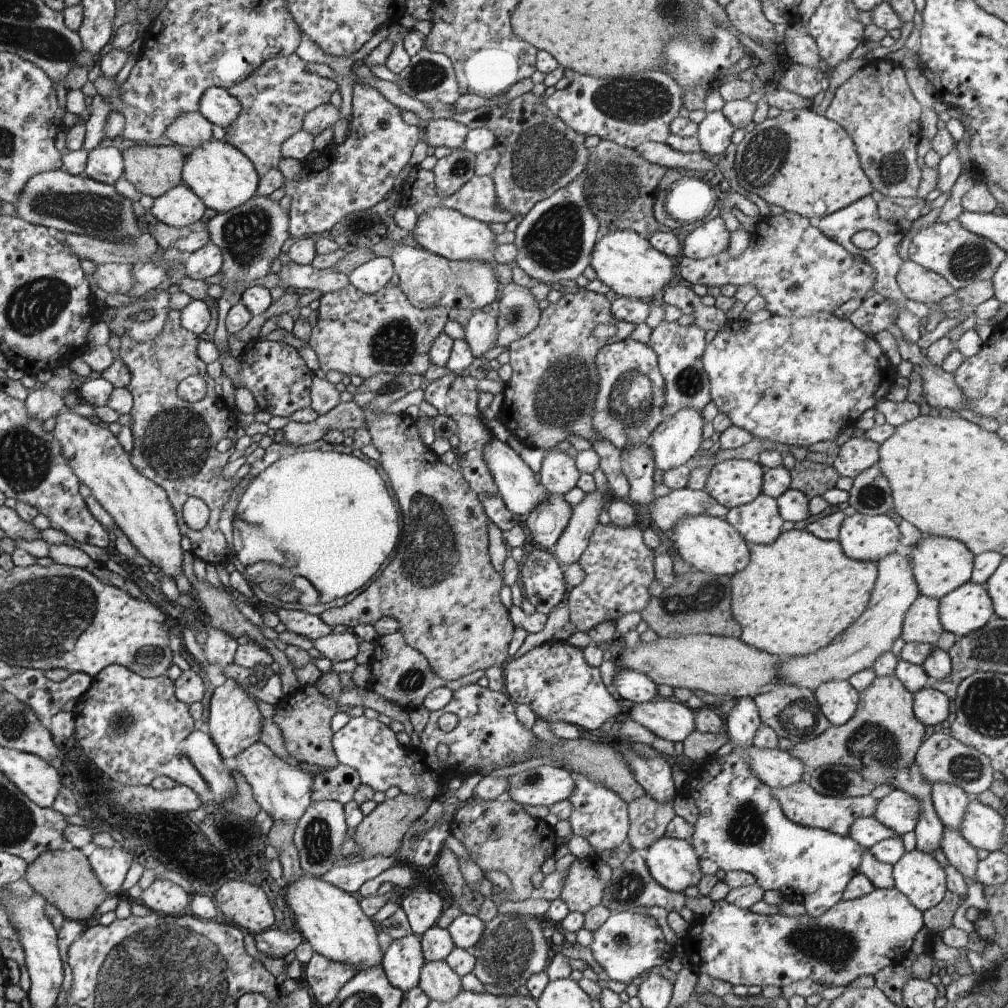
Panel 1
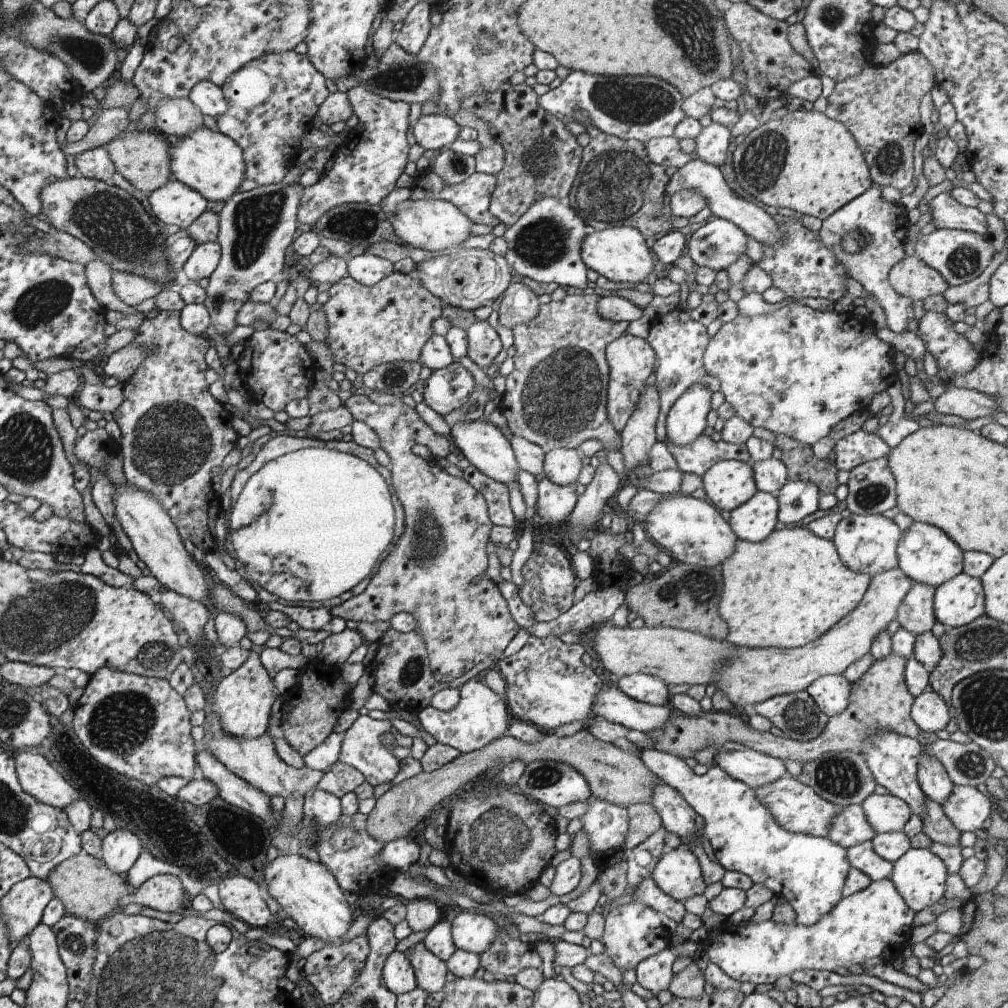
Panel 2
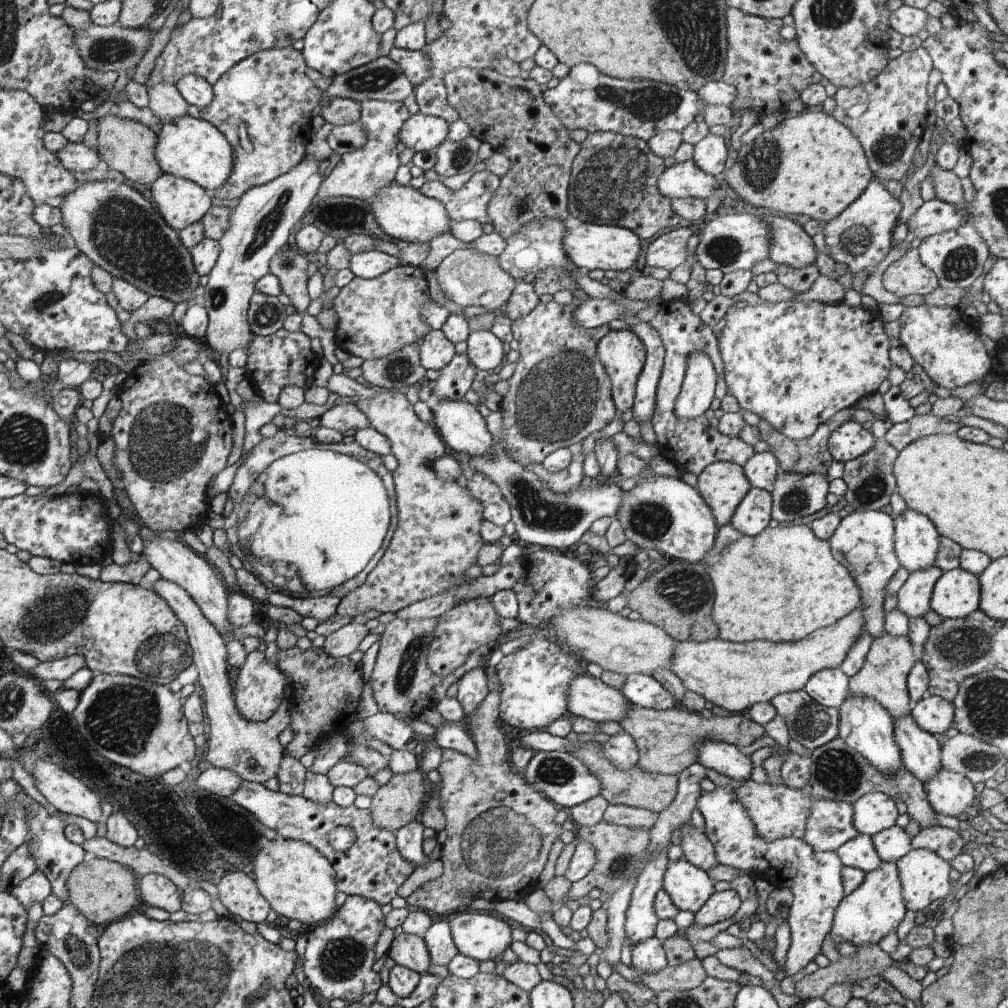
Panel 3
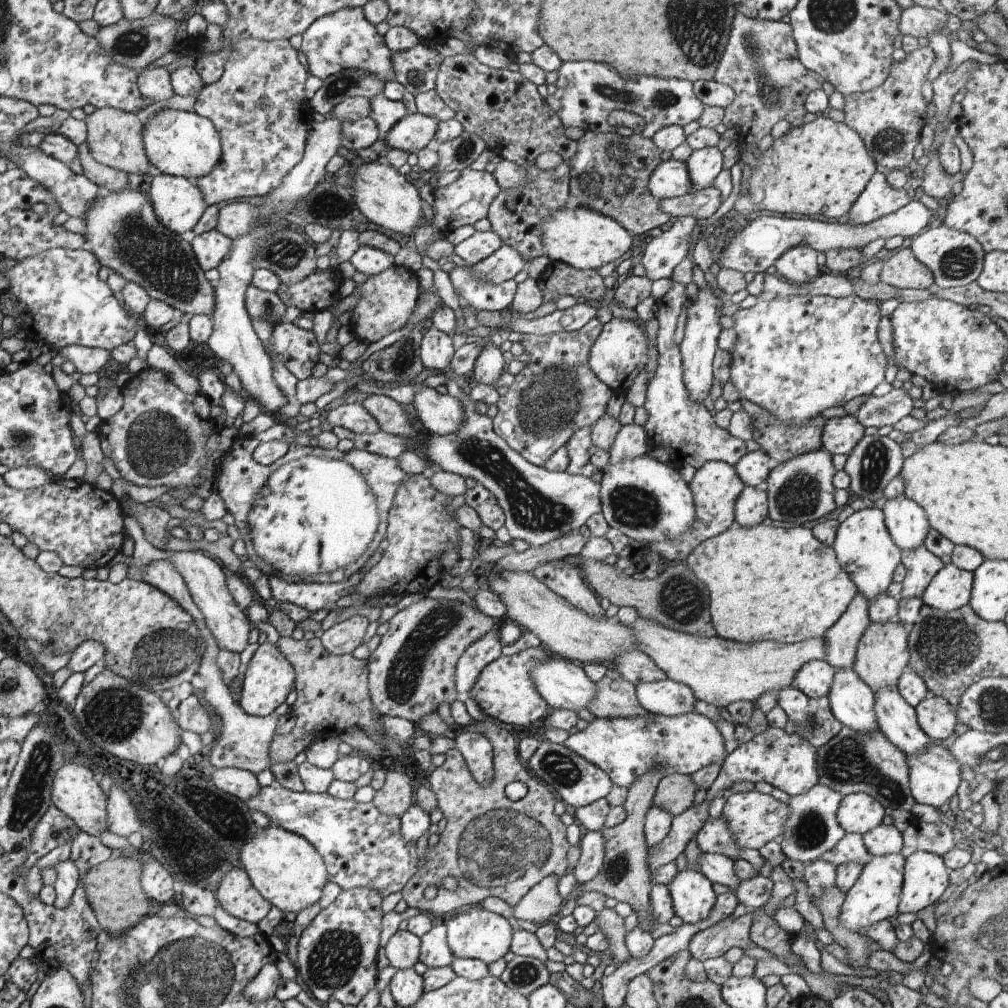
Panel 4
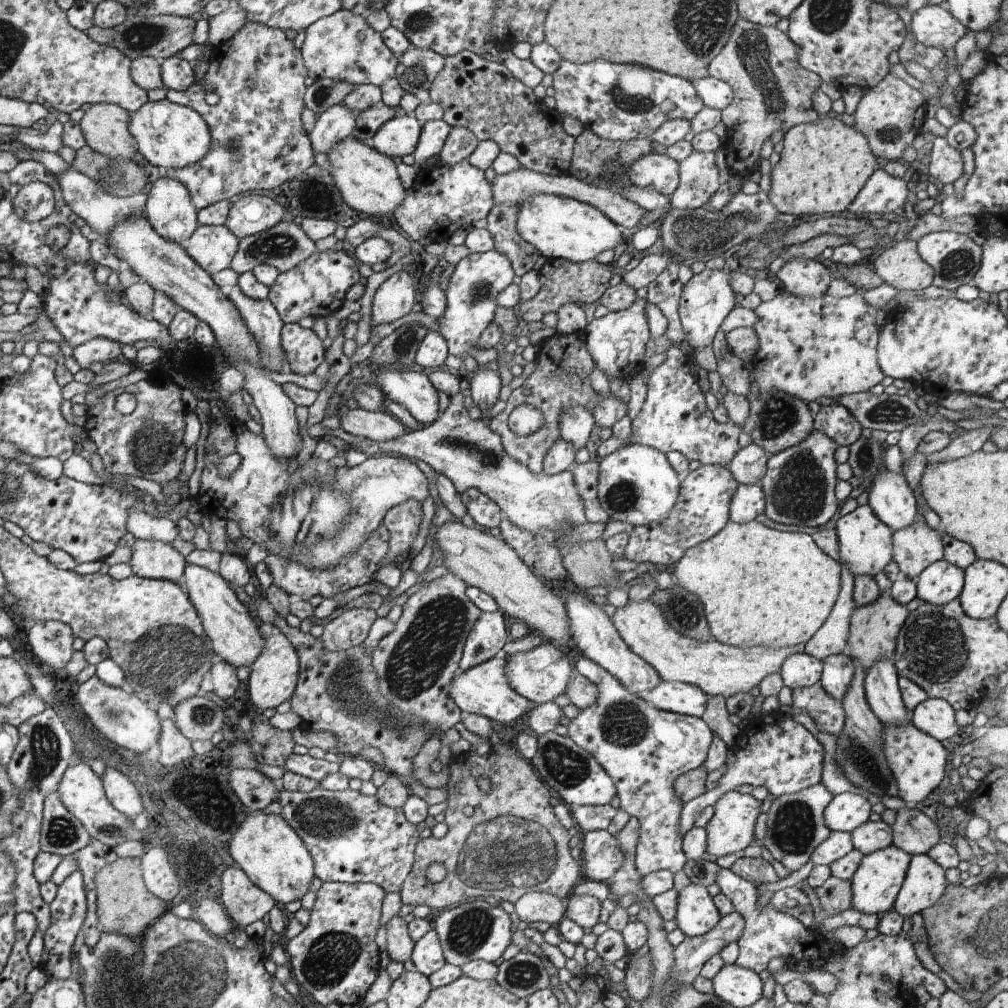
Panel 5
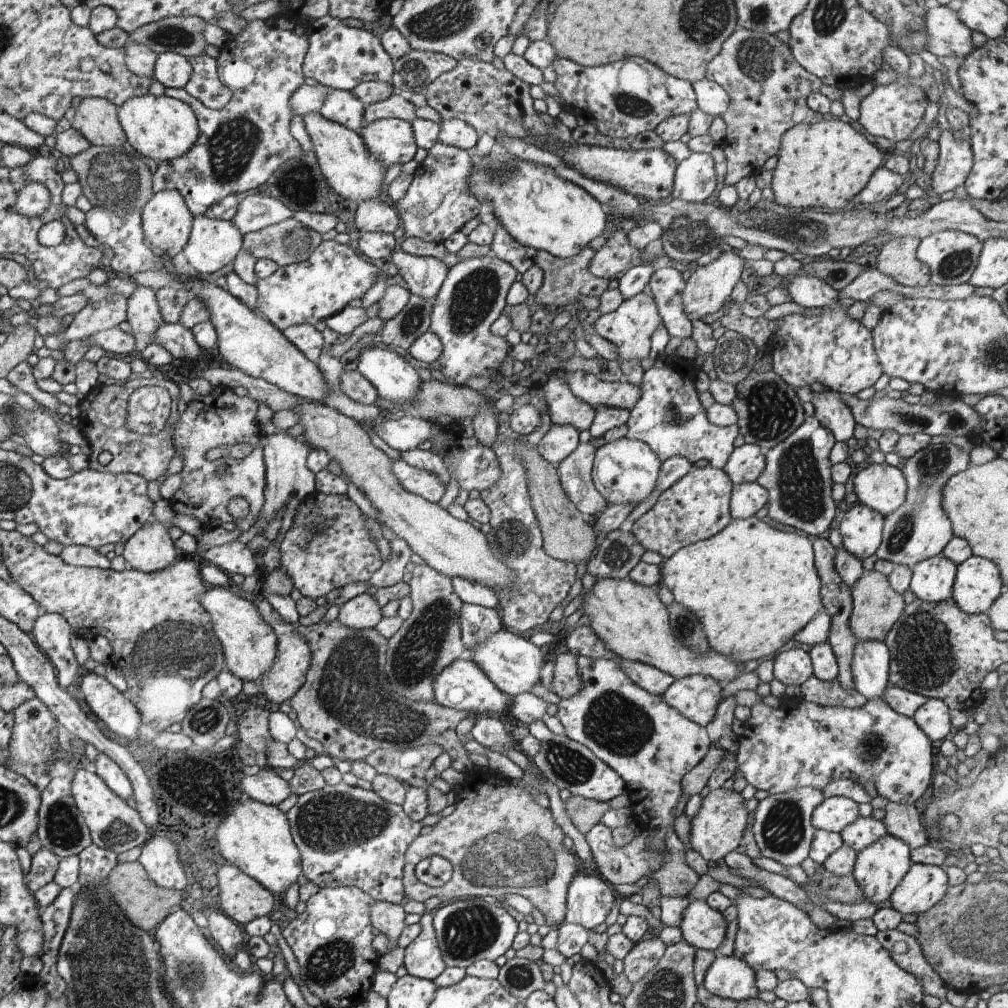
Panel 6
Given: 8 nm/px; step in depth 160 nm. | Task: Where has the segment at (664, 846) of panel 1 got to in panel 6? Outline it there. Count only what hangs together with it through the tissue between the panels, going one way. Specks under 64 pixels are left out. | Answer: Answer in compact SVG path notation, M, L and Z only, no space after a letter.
M696 901L684 911L680 928L689 945L716 952L724 942L728 925L725 914L710 908L706 901Z

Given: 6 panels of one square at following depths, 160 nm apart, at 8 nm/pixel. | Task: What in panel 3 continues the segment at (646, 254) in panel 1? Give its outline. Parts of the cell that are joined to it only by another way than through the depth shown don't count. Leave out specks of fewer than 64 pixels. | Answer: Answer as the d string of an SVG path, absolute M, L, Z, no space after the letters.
M582 222L576 228L566 230L566 234L562 238L562 246L564 246L564 252L568 254L570 261L578 268L583 268L588 272L600 269L623 274L630 268L636 270L634 266L636 266L637 257L641 252L640 240L632 230L625 227Z

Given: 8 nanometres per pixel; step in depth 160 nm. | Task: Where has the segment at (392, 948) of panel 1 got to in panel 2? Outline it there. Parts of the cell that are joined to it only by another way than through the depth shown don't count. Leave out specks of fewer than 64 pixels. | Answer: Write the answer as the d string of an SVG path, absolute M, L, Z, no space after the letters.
M394 950L384 964L383 975L385 987L397 996L411 992L418 987L409 951Z

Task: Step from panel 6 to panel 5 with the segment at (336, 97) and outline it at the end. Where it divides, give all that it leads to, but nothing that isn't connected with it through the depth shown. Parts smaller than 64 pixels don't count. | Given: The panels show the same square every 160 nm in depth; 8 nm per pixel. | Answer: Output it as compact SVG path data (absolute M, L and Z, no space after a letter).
M344 103L331 106L320 114L309 134L314 151L327 155L339 140L350 136L355 130L358 114Z

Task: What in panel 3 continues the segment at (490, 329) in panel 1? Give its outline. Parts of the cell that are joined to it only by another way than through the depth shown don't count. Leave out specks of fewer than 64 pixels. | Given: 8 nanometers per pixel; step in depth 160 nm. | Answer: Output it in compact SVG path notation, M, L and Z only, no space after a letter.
M490 330L472 332L467 342L468 360L477 370L489 373L502 364L504 344Z

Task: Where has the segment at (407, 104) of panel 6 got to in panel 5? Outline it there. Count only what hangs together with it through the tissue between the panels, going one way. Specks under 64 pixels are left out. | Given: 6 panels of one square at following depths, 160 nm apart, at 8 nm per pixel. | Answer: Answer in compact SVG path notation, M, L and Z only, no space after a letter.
M380 102L378 105L371 106L358 114L355 130L350 136L366 142L379 131L384 123L402 114L400 108L391 107L384 102Z

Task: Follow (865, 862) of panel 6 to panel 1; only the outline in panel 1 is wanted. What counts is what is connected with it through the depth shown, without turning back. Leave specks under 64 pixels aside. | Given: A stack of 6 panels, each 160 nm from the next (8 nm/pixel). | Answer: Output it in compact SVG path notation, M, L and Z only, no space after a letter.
M895 887L890 890L875 888L868 896L856 900L841 899L824 914L813 918L803 916L761 916L749 909L738 908L725 899L714 902L708 916L695 921L683 939L684 961L699 976L709 975L716 980L743 986L776 986L784 988L802 980L814 980L825 989L848 987L855 979L874 975L882 968L900 965L911 952L914 939L924 928L923 912L910 903Z

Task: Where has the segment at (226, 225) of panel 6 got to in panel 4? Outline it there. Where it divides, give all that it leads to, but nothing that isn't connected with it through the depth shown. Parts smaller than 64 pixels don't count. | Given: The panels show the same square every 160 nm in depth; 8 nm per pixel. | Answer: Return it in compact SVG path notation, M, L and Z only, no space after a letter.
M218 230L200 234L192 240L191 246L195 250L196 259L199 262L199 267L203 271L218 269L220 262L224 261L228 252L232 250L232 239L226 238L224 234L220 234Z

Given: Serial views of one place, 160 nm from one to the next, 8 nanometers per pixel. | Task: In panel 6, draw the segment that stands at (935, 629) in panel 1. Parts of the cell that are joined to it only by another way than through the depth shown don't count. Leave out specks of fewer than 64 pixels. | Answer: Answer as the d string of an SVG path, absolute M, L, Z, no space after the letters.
M952 440L928 443L928 446L905 459L901 471L907 482L907 497L896 510L883 517L882 540L875 552L879 559L914 568L924 559L941 554L954 535L942 506L943 488L952 476L968 468L969 455L969 448L963 441Z

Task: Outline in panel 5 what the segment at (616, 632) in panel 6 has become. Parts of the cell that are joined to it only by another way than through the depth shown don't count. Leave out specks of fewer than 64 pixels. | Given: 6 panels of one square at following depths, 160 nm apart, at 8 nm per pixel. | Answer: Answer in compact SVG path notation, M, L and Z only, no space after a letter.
M650 597L640 602L628 600L624 606L616 609L611 621L626 646L651 664L662 681L693 684L699 686L708 696L722 695L726 700L737 692L750 692L766 675L778 673L789 656L804 652L802 644L779 649L741 649L718 642L714 638L708 642L694 640L674 630L661 606Z

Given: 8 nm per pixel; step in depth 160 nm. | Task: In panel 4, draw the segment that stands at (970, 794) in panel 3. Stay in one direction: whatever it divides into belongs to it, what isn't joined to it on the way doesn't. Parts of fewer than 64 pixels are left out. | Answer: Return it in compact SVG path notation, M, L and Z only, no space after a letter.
M932 739L932 742L926 746L926 750L912 756L905 756L905 758L908 762L908 770L910 770L909 792L916 802L939 808L953 801L952 796L957 796L962 777L958 760L952 758L946 743L938 744Z

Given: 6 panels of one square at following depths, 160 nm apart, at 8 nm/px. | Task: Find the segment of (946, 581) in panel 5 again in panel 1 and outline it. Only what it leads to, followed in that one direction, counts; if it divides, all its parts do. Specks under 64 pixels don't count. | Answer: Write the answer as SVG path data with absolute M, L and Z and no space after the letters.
M972 581L939 600L943 630L964 638L984 628L994 616L994 606L984 585Z

